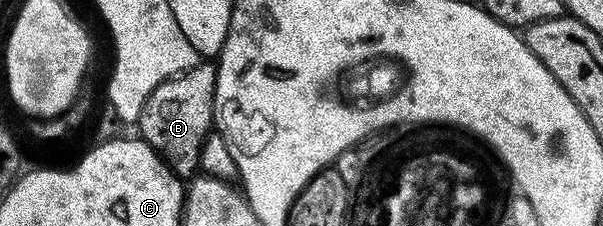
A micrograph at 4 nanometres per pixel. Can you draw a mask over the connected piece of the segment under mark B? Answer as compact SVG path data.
M216 65L199 66L173 76L147 98L136 127L145 143L159 151L161 158L181 179L195 176L200 164L201 145L211 132L215 120Z

